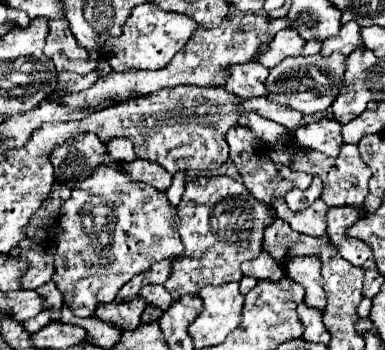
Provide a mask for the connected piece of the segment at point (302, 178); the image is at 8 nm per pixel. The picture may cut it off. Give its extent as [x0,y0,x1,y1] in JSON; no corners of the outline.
[277,165,313,189]

